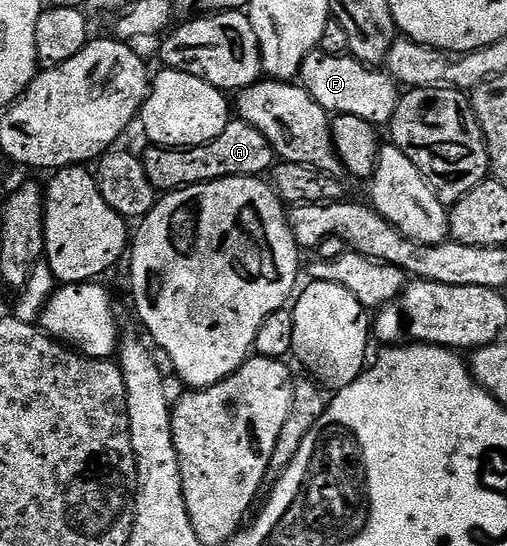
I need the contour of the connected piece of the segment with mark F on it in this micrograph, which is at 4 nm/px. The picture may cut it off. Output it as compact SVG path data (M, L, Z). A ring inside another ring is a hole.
M320 47L314 49L307 59L303 59L299 84L330 115L356 115L358 119L367 119L367 123L378 127L388 126L395 115L399 89L393 78L388 72L367 66L348 55L327 55Z

